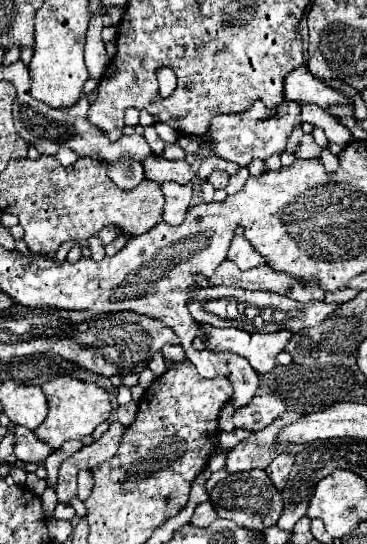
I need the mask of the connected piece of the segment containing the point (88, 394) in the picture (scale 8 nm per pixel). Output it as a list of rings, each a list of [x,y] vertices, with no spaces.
[[[54,377],[48,383],[42,385],[42,391],[48,401],[48,415],[46,419],[38,425],[34,435],[50,445],[52,449],[58,449],[64,441],[68,439],[82,439],[84,435],[90,435],[102,421],[108,419],[112,411],[110,395],[102,387],[86,381],[78,381],[74,377]]]

